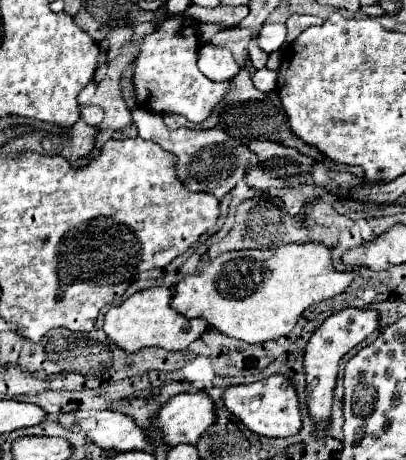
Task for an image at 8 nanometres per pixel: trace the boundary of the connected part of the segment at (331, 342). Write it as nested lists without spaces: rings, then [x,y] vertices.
[[[346,308],[328,316],[320,324],[320,328],[316,328],[316,332],[310,336],[302,354],[302,368],[306,372],[306,408],[310,408],[310,416],[314,420],[314,428],[320,438],[324,438],[324,432],[330,428],[334,384],[336,384],[340,358],[346,352],[350,352],[356,344],[360,344],[366,336],[370,336],[376,328],[378,328],[378,312]]]

